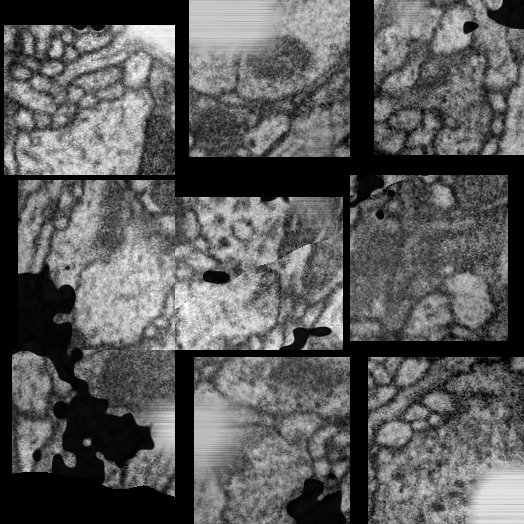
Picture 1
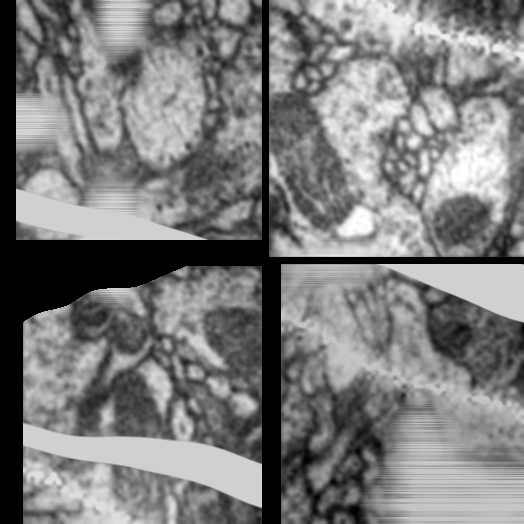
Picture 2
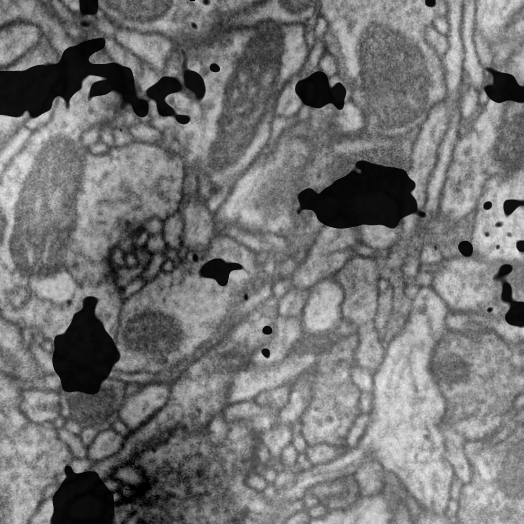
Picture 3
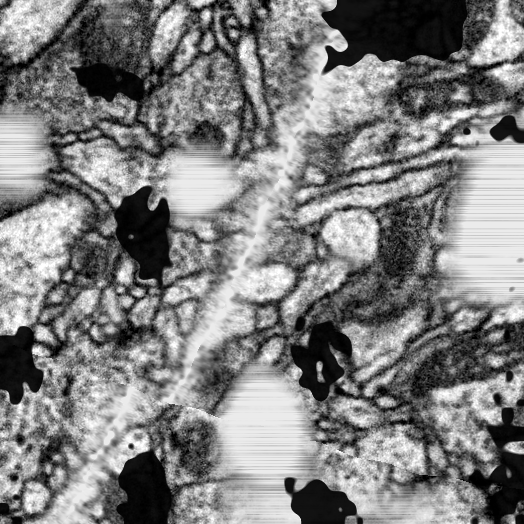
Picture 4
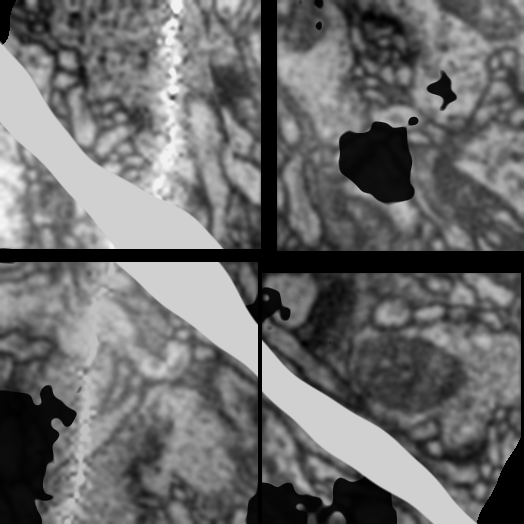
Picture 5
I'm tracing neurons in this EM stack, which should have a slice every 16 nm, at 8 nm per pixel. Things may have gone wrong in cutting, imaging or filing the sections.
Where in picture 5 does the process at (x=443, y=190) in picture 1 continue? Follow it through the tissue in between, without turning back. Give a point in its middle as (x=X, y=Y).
(x=389, y=312)

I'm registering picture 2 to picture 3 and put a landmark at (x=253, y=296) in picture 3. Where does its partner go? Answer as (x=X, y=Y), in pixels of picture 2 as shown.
(x=521, y=134)

